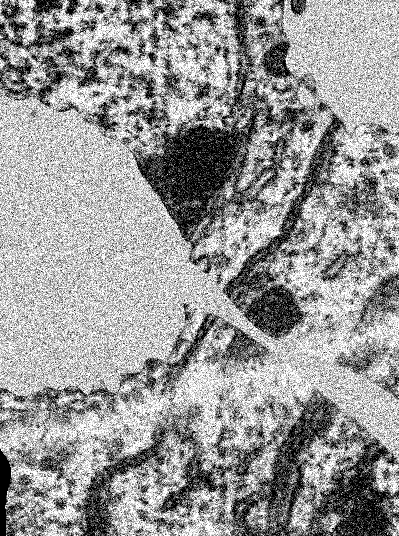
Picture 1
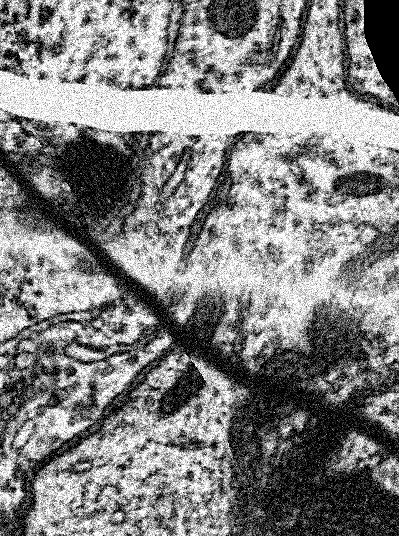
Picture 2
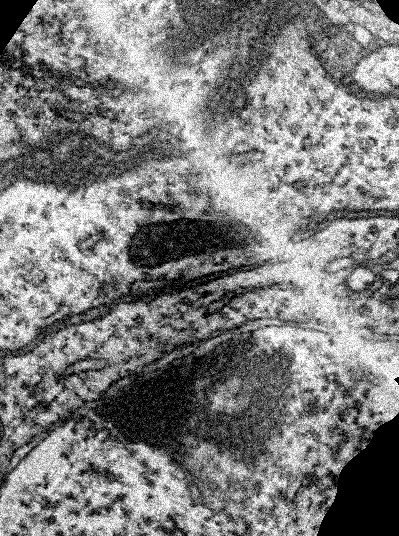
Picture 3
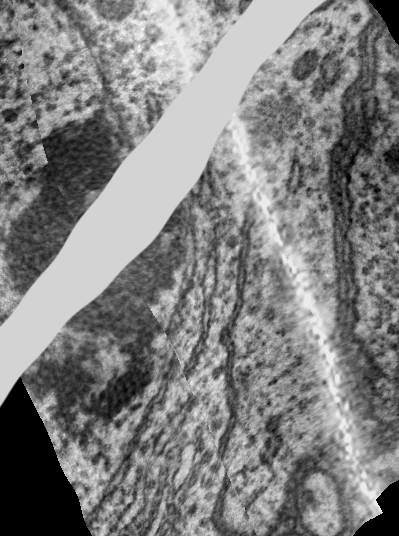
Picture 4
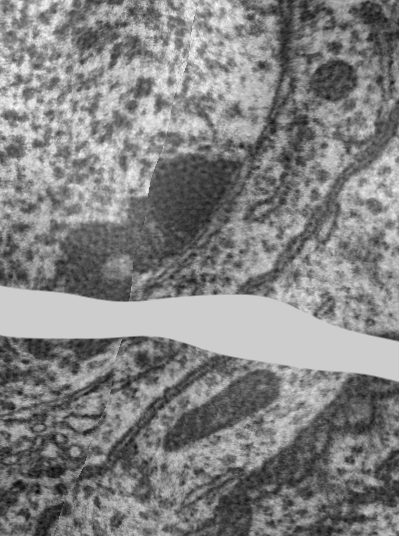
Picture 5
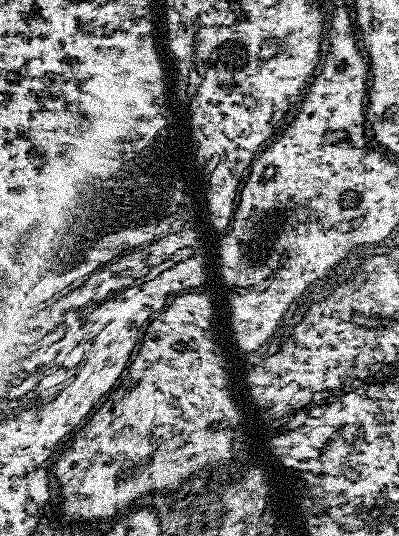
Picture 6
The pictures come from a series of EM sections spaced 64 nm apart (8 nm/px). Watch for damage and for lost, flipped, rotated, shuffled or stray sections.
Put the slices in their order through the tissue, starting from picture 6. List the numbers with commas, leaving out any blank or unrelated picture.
6, 4, 1, 5, 3, 2

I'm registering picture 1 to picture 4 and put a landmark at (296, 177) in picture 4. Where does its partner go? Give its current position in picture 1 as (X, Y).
(334, 267)

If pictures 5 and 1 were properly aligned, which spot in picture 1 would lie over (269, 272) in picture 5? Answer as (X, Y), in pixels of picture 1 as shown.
(273, 243)

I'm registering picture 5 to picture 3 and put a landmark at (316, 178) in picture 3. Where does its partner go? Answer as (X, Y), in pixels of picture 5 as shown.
(133, 498)

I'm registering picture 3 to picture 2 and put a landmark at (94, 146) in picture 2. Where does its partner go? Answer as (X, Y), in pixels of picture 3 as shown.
(129, 426)

